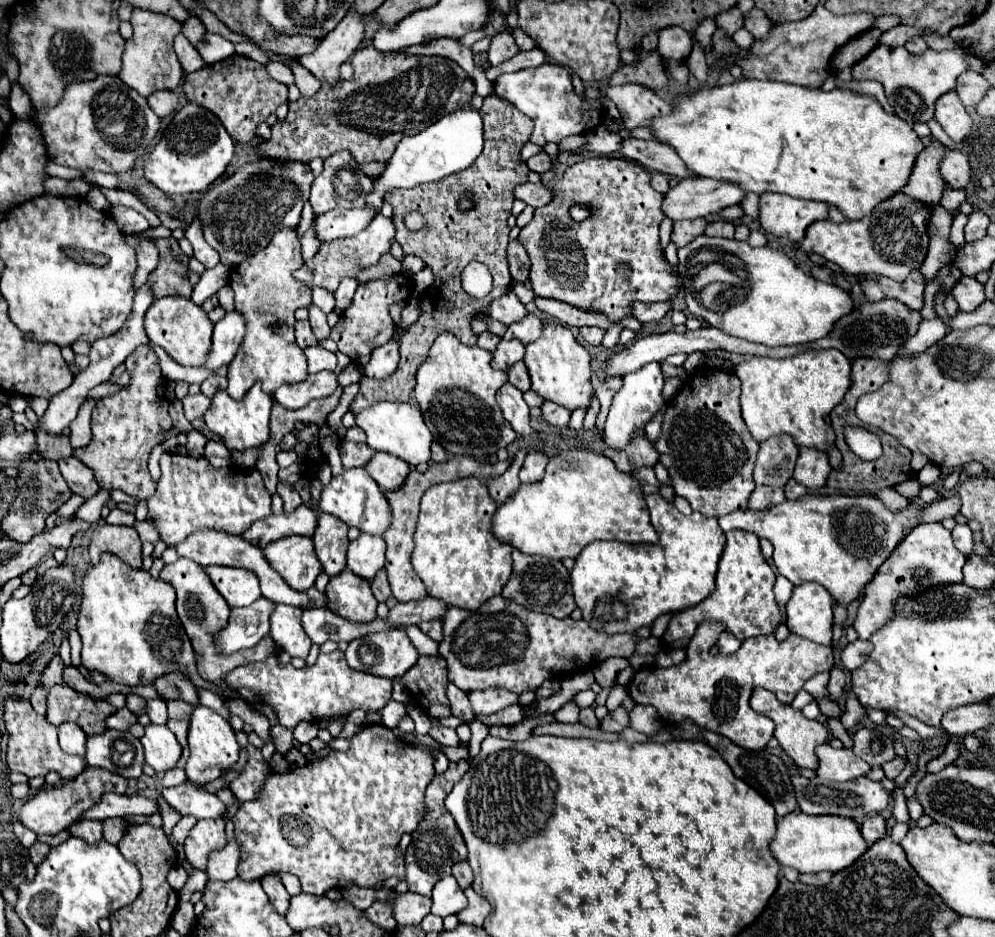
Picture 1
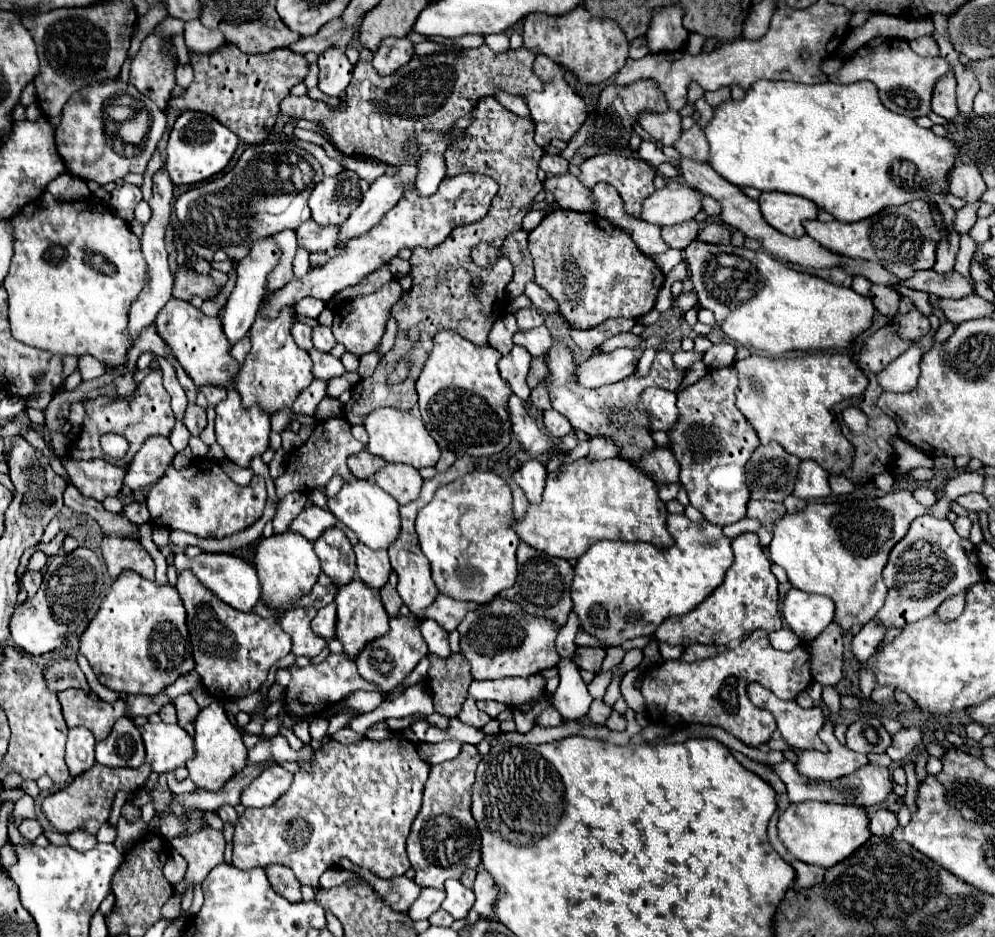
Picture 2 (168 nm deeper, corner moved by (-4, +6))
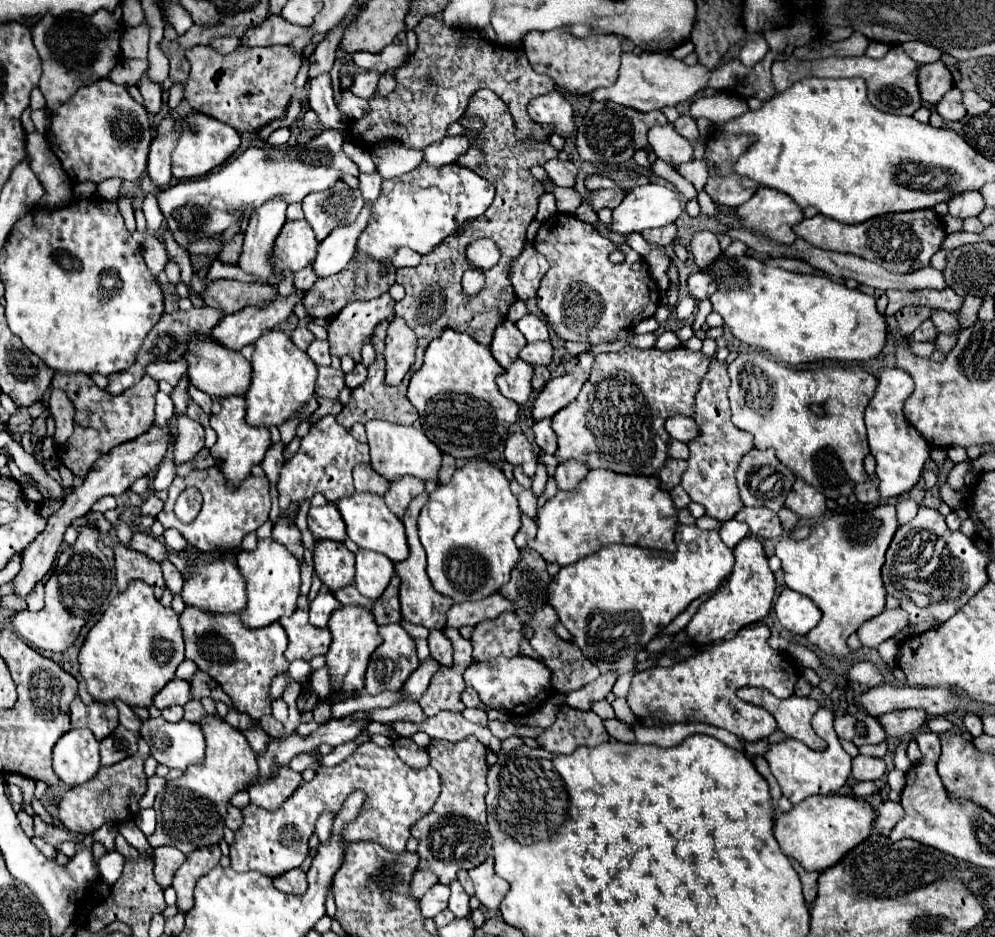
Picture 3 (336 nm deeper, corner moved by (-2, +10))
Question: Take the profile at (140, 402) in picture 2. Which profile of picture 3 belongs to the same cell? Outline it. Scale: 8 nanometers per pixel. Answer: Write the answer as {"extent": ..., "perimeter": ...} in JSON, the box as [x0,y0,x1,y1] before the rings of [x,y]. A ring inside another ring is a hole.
{"extent":[52,372,158,478],"perimeter":[[[56,372],[52,378],[52,386],[60,388],[68,394],[76,408],[74,416],[74,434],[56,448],[56,456],[60,462],[74,474],[84,478],[86,472],[92,468],[98,456],[108,454],[114,446],[134,440],[150,430],[154,420],[154,396],[158,392],[158,382],[150,376],[144,376],[138,384],[128,388],[126,392],[112,396],[106,390],[100,390],[88,374],[74,372],[74,374],[60,374]]]}

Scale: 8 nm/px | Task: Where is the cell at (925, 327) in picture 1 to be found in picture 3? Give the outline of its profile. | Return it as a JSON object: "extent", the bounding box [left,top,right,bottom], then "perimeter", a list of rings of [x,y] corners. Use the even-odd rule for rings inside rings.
{"extent":[866,368,930,498],"perimeter":[[[880,368],[878,388],[866,408],[866,428],[870,454],[876,458],[876,474],[880,478],[880,496],[890,498],[908,492],[920,478],[926,460],[930,460],[930,444],[906,424],[902,404],[914,390],[914,380],[902,368]]]}

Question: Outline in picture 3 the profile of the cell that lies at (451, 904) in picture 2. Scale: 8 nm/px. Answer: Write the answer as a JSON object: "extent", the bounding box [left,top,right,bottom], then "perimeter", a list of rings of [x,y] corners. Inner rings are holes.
{"extent":[448,880,470,918],"perimeter":[[[454,880],[450,884],[450,890],[452,890],[452,894],[450,894],[450,900],[448,900],[448,908],[452,910],[452,914],[456,918],[466,918],[470,914],[470,906],[468,906],[470,896],[464,892],[464,888],[458,880]]]}

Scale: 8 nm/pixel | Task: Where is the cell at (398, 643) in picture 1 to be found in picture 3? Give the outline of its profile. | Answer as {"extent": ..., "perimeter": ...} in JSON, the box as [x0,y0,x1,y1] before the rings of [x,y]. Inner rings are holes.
{"extent":[364,624,420,696],"perimeter":[[[400,624],[380,626],[380,634],[384,642],[370,656],[364,680],[364,690],[372,696],[384,690],[400,690],[420,666],[416,642]]]}

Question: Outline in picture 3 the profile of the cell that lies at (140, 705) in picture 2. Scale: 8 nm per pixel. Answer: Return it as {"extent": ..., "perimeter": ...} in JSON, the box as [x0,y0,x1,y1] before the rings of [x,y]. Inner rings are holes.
{"extent":[152,678,192,710],"perimeter":[[[174,678],[174,680],[170,680],[170,682],[154,696],[152,706],[156,706],[158,710],[164,710],[164,708],[168,708],[168,706],[172,706],[172,704],[184,706],[190,698],[192,698],[192,696],[190,696],[190,684],[188,684],[186,680]]]}

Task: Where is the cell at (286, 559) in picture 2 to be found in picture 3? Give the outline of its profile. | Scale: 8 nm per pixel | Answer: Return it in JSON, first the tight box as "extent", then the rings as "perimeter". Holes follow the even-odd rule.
{"extent":[236,538,300,628],"perimeter":[[[264,538],[258,542],[258,548],[252,552],[242,550],[236,560],[242,576],[246,576],[248,586],[248,604],[242,610],[242,622],[248,628],[268,626],[282,616],[290,616],[296,608],[300,596],[300,560],[274,538]]]}

